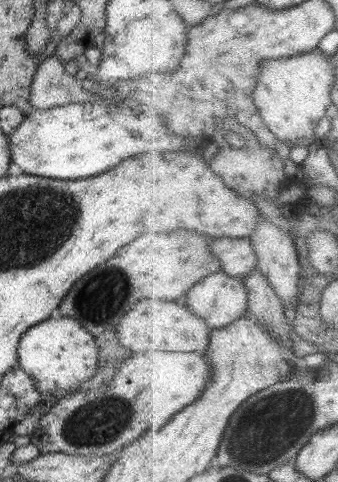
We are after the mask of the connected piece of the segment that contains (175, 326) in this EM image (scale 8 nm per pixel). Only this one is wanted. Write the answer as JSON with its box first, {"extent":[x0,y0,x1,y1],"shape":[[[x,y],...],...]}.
{"extent":[117,301,215,353],"shape":[[[139,301],[125,313],[125,317],[117,323],[117,339],[123,347],[143,353],[143,351],[187,351],[206,353],[211,345],[210,339],[215,328],[200,315],[193,313],[183,301]]]}

